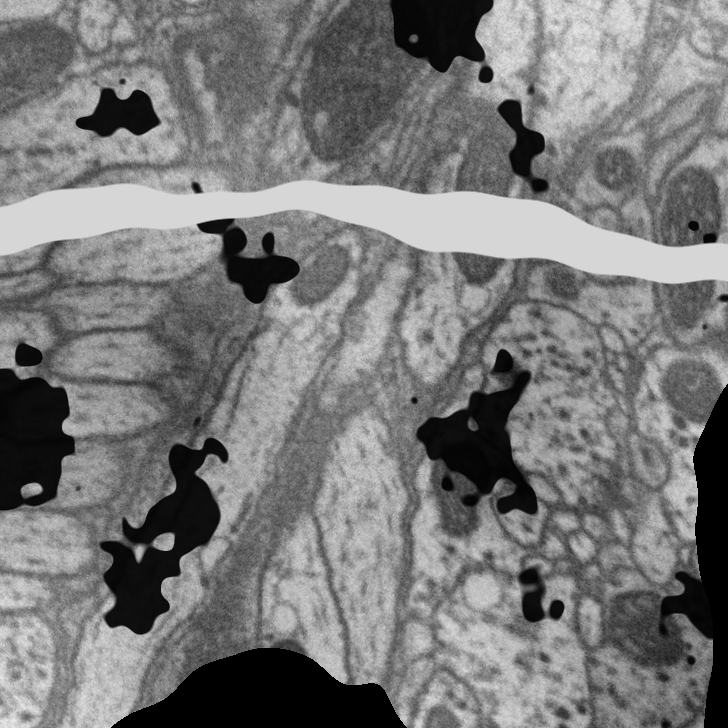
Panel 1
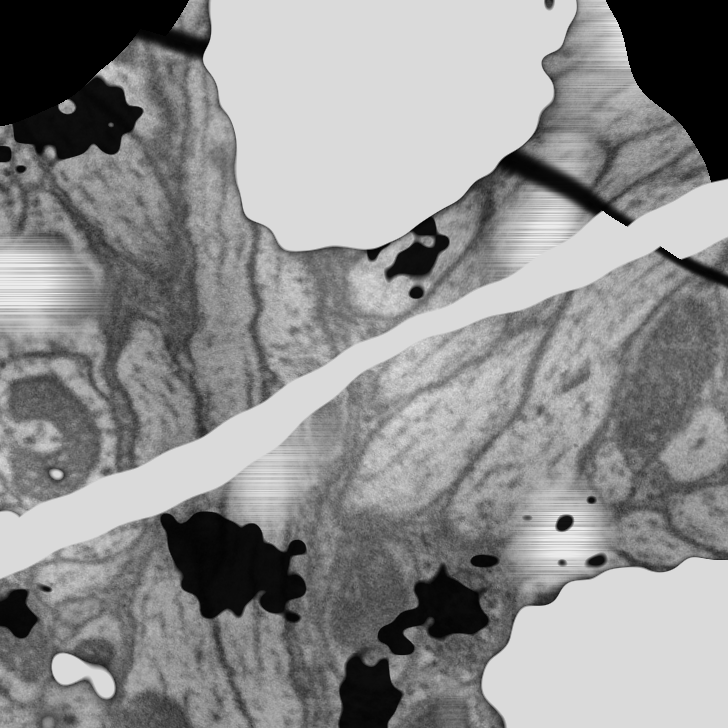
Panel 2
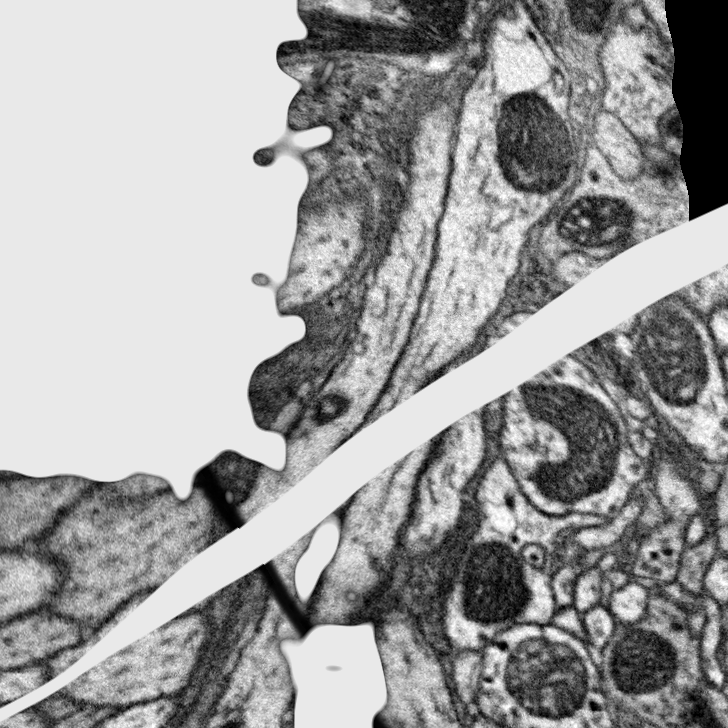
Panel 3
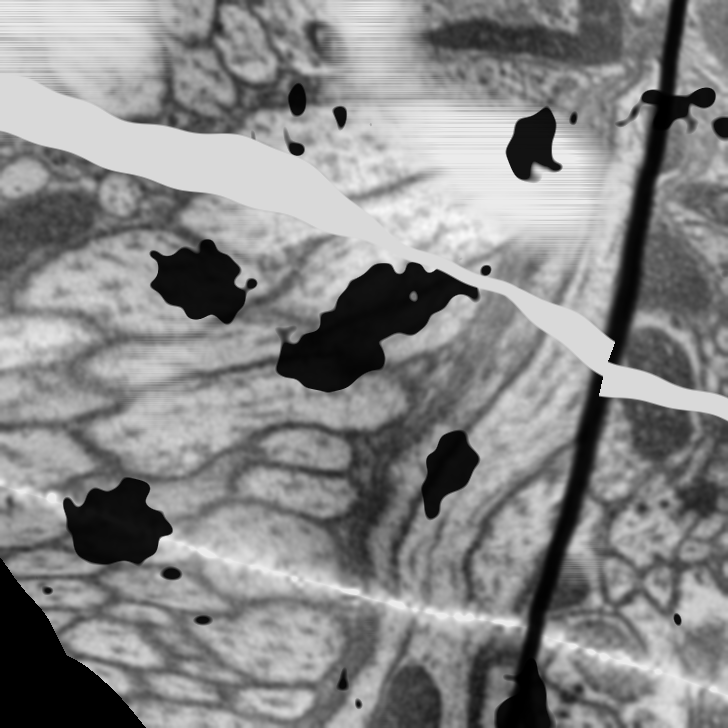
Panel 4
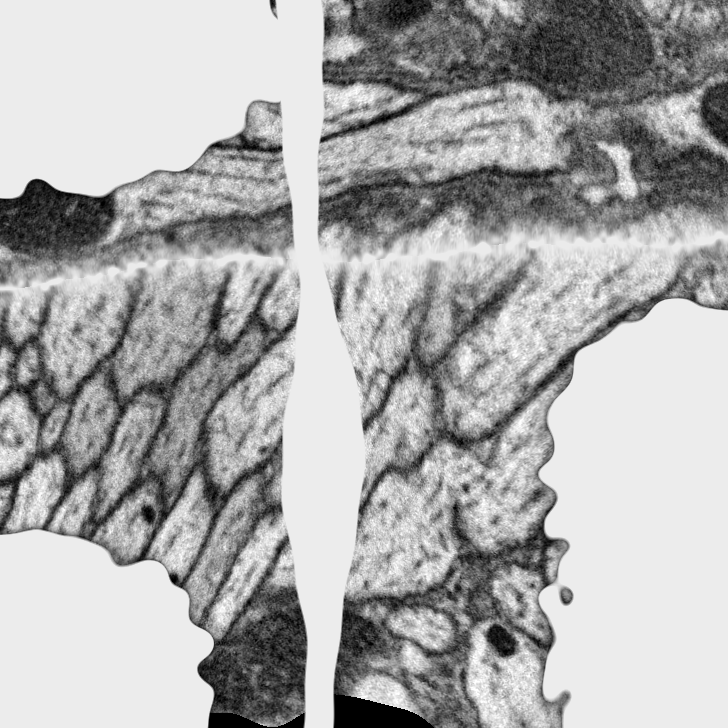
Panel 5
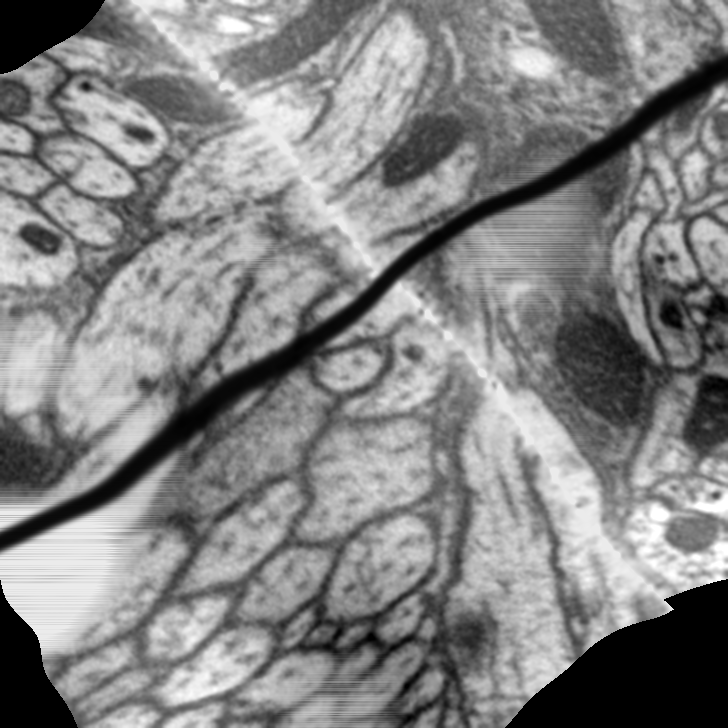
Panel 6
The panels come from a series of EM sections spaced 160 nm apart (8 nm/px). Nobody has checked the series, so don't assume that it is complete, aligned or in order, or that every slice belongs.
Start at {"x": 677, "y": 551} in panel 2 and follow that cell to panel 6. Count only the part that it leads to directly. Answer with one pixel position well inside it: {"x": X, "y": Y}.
{"x": 86, "y": 219}

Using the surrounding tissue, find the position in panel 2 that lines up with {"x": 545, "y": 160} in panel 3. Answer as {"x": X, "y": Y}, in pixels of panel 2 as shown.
{"x": 147, "y": 717}

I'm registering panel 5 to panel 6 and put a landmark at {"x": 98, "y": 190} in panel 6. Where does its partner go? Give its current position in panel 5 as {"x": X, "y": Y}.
{"x": 546, "y": 562}

